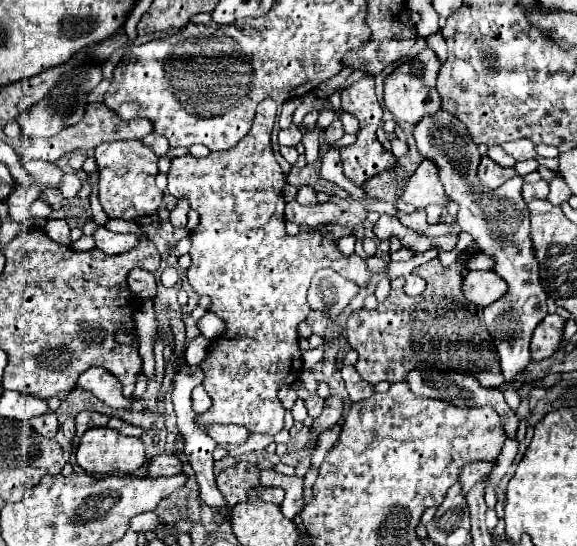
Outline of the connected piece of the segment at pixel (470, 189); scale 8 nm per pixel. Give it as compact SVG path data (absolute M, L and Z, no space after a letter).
M440 111L434 117L426 117L414 127L414 139L418 151L434 161L440 169L446 195L460 205L456 223L462 231L470 233L482 253L496 257L494 271L508 283L508 293L484 307L484 325L494 339L500 355L500 369L506 383L514 383L526 369L530 359L530 337L526 331L534 331L546 315L546 289L538 275L538 261L530 239L530 213L522 197L522 177L514 177L498 189L486 189L478 183L476 167L480 163L478 147L470 141L466 127L448 111Z

